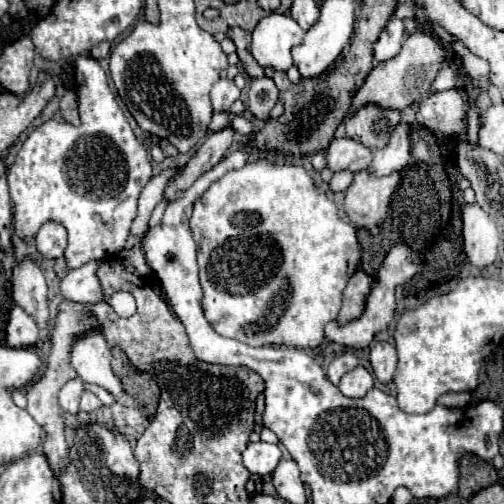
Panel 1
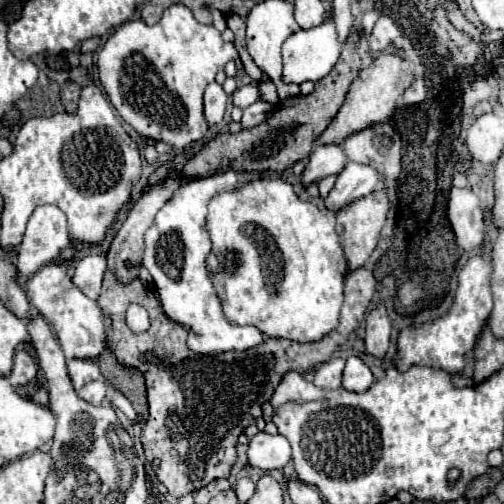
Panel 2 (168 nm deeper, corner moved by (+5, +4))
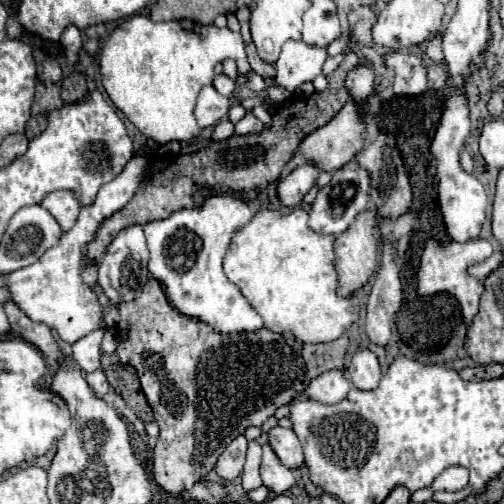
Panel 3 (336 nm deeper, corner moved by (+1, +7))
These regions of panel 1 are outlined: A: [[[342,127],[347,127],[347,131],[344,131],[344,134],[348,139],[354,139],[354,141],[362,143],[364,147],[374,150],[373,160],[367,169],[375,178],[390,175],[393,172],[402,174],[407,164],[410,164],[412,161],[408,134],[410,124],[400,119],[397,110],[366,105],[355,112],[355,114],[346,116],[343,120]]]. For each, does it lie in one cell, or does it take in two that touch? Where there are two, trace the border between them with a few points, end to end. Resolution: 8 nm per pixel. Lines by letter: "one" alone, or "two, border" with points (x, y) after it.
A: two, border (402, 121), (392, 130), (389, 141), (384, 146), (374, 150)

